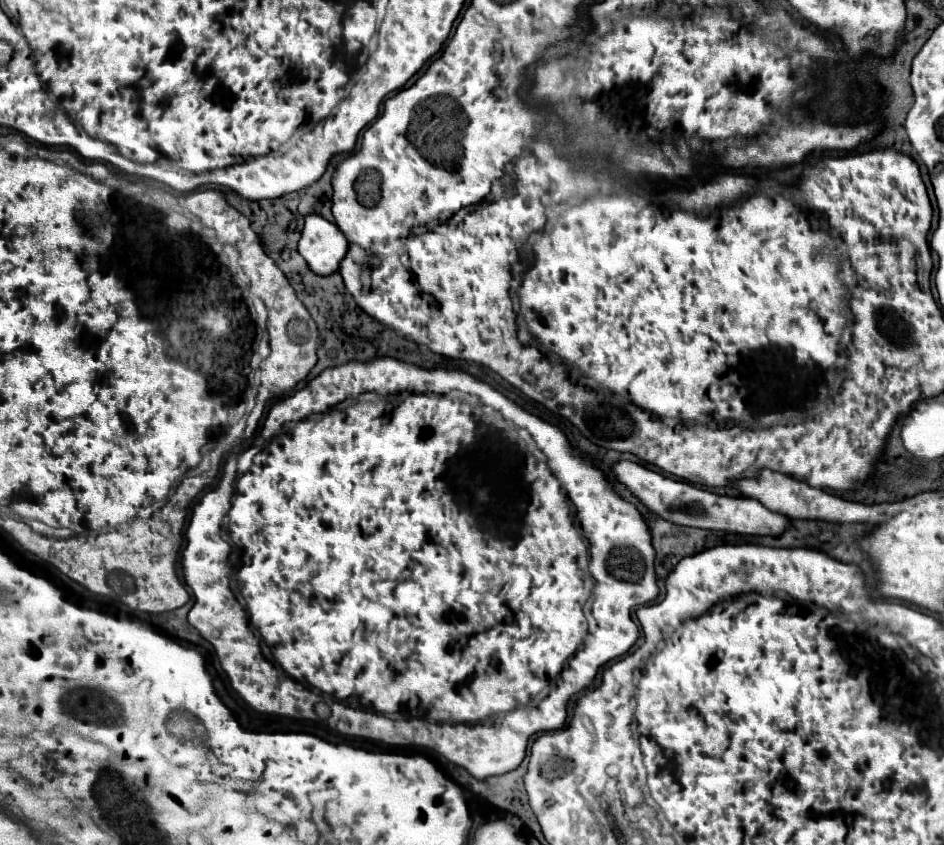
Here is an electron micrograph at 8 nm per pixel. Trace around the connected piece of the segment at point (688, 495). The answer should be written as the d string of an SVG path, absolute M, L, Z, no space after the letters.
M617 462L615 474L619 482L623 482L651 512L655 512L659 518L669 520L679 526L693 526L693 528L707 528L707 530L727 530L735 534L757 534L757 536L779 536L787 524L789 518L783 514L771 512L765 508L761 502L753 498L727 498L727 496L717 496L707 490L695 488L687 482L665 478L659 472L647 470L641 464L635 462Z

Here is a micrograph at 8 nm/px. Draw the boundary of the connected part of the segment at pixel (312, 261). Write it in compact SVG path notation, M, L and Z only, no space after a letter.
M317 214L305 218L297 250L315 274L329 276L337 272L339 262L347 252L347 246L349 244L345 236L335 224L327 222Z

